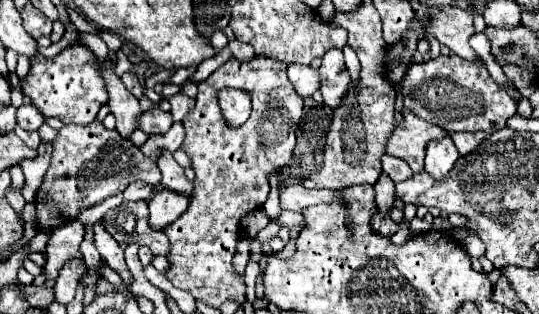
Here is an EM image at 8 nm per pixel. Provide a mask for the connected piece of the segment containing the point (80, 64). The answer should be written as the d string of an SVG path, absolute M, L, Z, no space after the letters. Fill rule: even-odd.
M72 45L54 59L36 55L36 59L30 61L32 67L28 77L22 81L22 91L24 97L28 97L44 117L58 117L66 125L90 125L96 119L96 113L108 95L104 95L104 83L100 83L100 75L96 75L96 59L88 49L82 45Z

